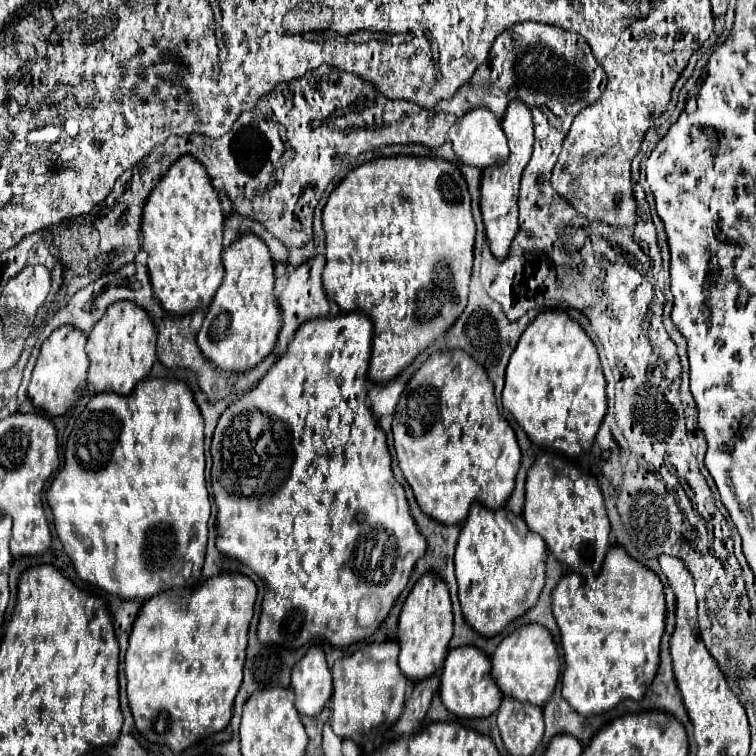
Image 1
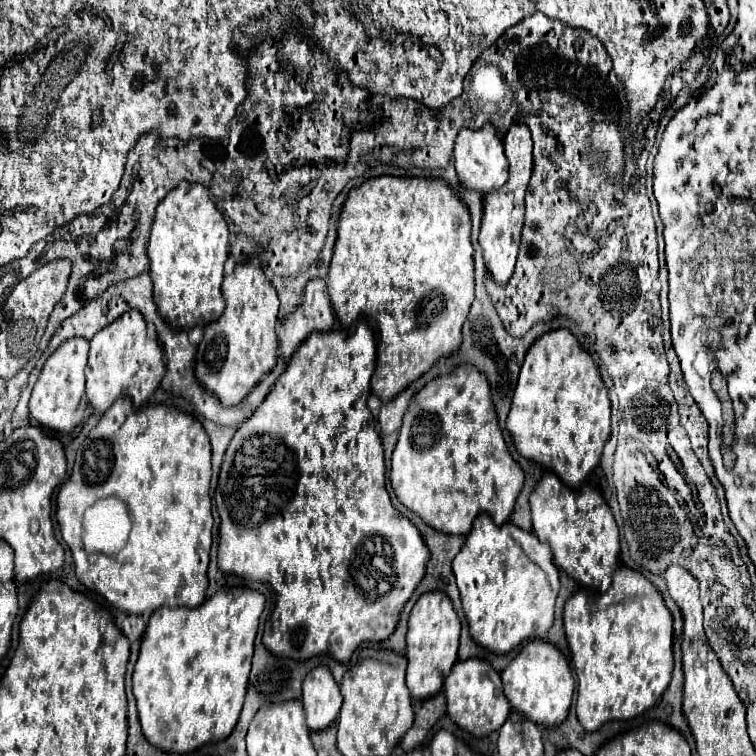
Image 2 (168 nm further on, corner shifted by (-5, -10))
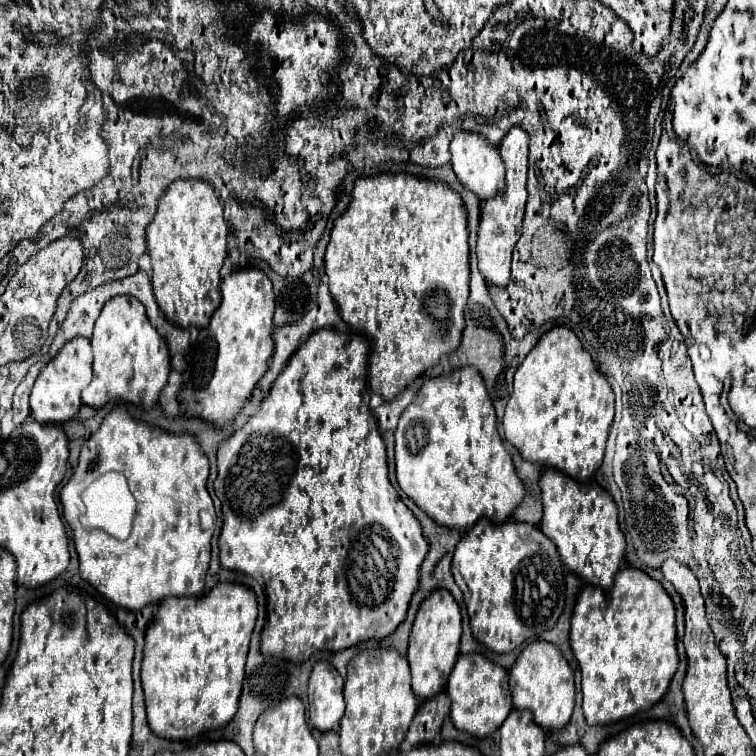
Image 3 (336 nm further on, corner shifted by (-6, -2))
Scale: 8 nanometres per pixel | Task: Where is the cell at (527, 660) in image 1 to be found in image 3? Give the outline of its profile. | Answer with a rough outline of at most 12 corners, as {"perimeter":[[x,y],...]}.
{"perimeter":[[534,640],[510,670],[512,702],[544,730],[566,726],[574,672]]}

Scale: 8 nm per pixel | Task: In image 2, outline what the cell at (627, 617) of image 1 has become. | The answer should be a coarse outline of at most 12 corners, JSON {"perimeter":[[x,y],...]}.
{"perimeter":[[641,572],[577,590],[565,632],[585,730],[651,708],[673,618]]}

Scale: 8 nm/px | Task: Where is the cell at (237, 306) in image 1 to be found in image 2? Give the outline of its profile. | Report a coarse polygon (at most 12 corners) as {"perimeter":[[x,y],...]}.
{"perimeter":[[257,256],[221,290],[195,376],[235,406],[277,364],[279,298]]}

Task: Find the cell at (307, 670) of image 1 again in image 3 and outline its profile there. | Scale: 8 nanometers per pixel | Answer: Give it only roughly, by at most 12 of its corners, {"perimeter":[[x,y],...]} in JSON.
{"perimeter":[[316,662],[308,682],[308,718],[328,732],[344,716],[344,680]]}

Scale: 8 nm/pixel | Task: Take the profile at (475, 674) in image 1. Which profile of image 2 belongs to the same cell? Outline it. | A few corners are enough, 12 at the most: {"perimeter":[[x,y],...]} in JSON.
{"perimeter":[[479,658],[445,678],[449,718],[473,736],[511,712],[499,672]]}

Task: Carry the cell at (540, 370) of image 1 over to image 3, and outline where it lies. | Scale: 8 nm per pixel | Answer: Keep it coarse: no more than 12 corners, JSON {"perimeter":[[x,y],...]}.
{"perimeter":[[572,330],[516,370],[502,426],[526,460],[586,480],[614,392]]}

